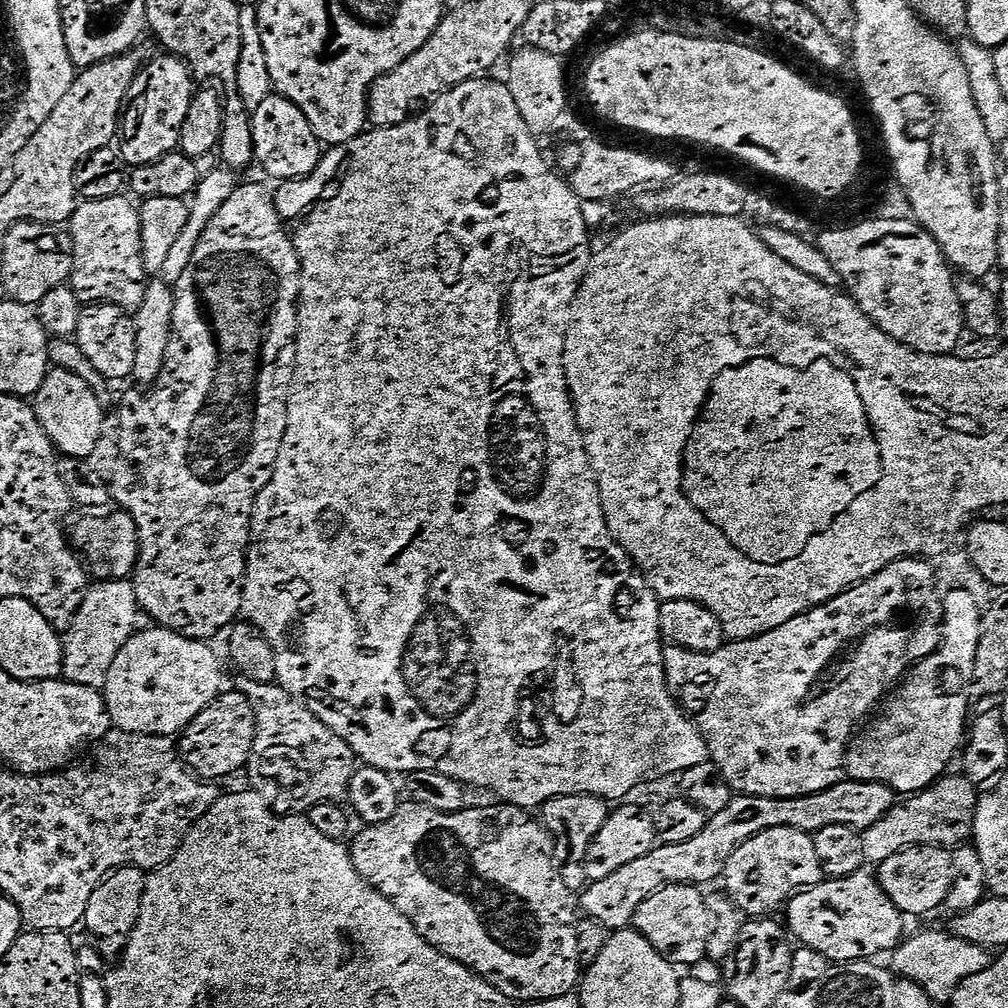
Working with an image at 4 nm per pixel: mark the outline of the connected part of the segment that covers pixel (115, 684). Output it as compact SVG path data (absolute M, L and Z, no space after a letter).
M169 628L137 631L122 646L103 686L113 725L134 734L179 737L206 709L217 703L224 668L211 643L191 640Z

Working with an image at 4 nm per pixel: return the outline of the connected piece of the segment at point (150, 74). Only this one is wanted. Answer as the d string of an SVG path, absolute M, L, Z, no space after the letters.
M162 56L153 64L146 63L139 69L129 88L127 103L119 124L118 151L125 165L133 169L154 164L166 155L175 153L180 147L182 122L190 114L194 99L191 69L179 57Z

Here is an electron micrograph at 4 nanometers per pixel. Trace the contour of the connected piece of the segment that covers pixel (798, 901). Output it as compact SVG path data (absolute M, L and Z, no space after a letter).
M861 870L853 876L825 878L787 905L787 923L790 928L792 923L791 931L794 936L796 931L795 939L801 945L820 951L831 962L851 962L876 958L879 952L891 953L901 943L905 917L879 879L866 873Z

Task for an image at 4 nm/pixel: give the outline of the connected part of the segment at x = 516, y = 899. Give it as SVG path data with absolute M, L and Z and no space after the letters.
M415 802L401 803L400 809L390 819L381 824L365 827L350 844L350 855L356 869L364 880L372 883L378 891L392 900L410 918L412 925L438 950L450 958L462 962L471 972L477 972L486 982L490 982L499 992L512 1000L535 1002L553 1000L559 996L571 996L577 991L582 980L582 965L579 954L578 900L572 897L572 888L564 881L560 868L556 865L554 837L543 823L532 817L531 811L517 808L515 804L497 802L485 808L463 808L460 812L440 813Z

